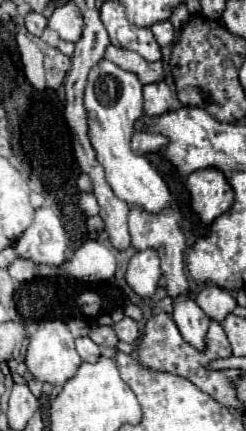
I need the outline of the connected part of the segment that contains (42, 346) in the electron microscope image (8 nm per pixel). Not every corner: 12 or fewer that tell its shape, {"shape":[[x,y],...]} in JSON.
{"shape":[[44,321],[30,337],[28,371],[64,385],[80,367],[64,321]]}

